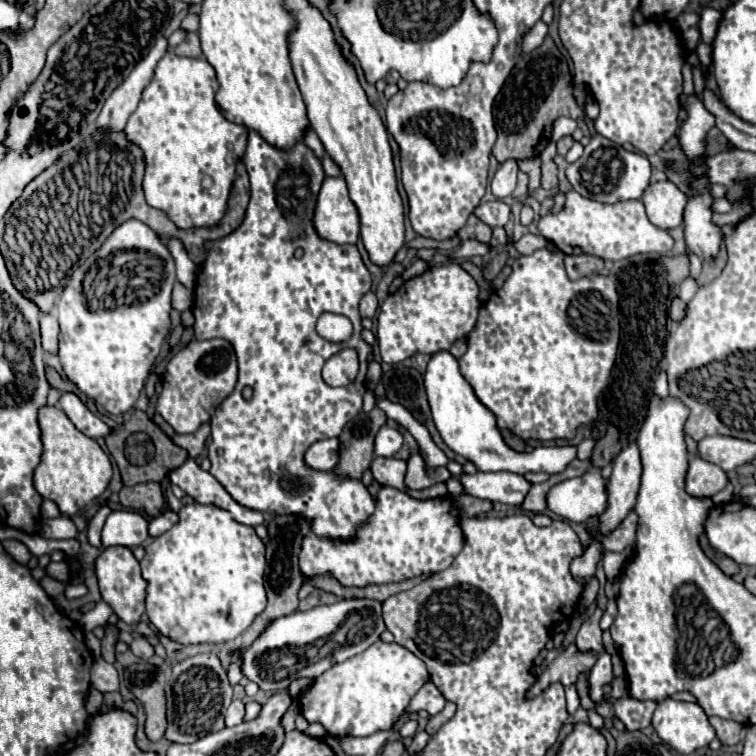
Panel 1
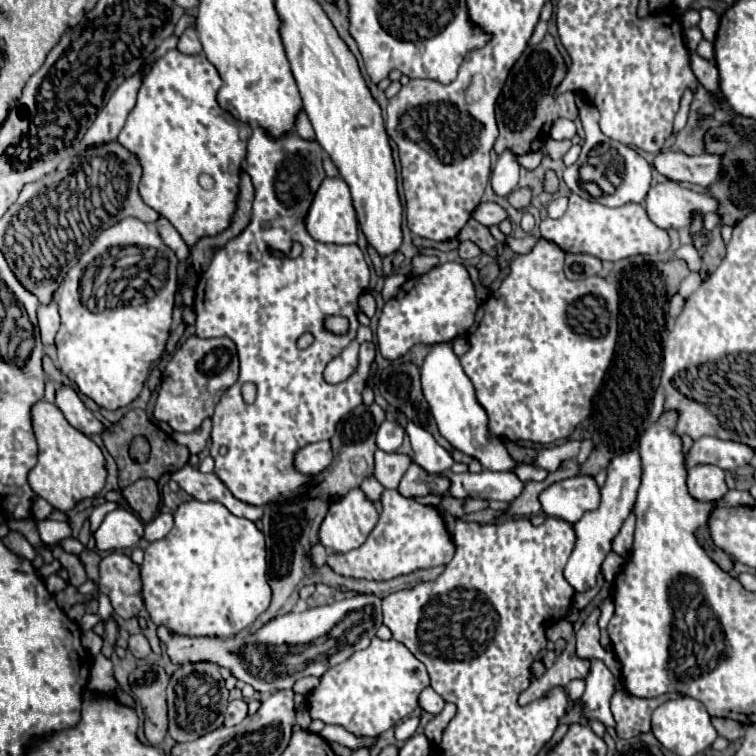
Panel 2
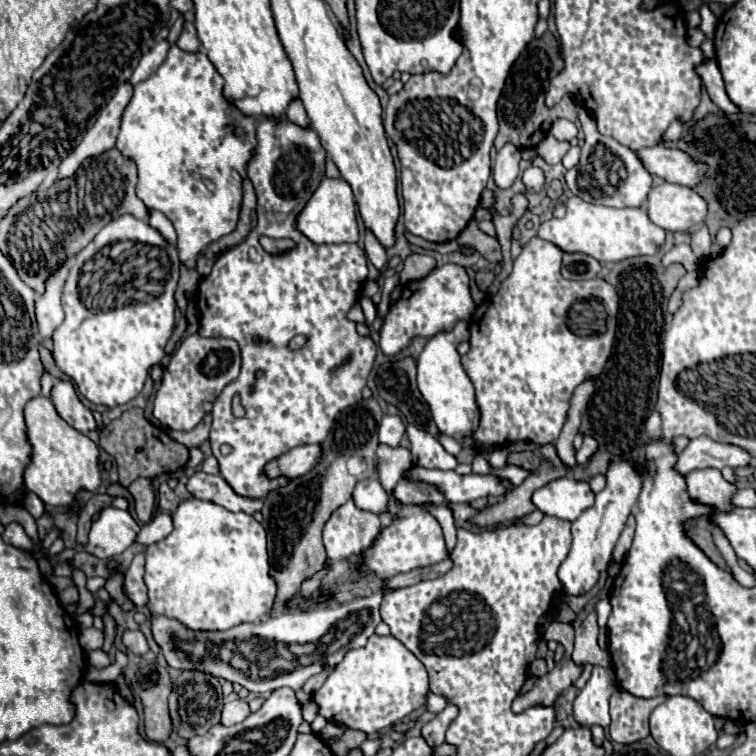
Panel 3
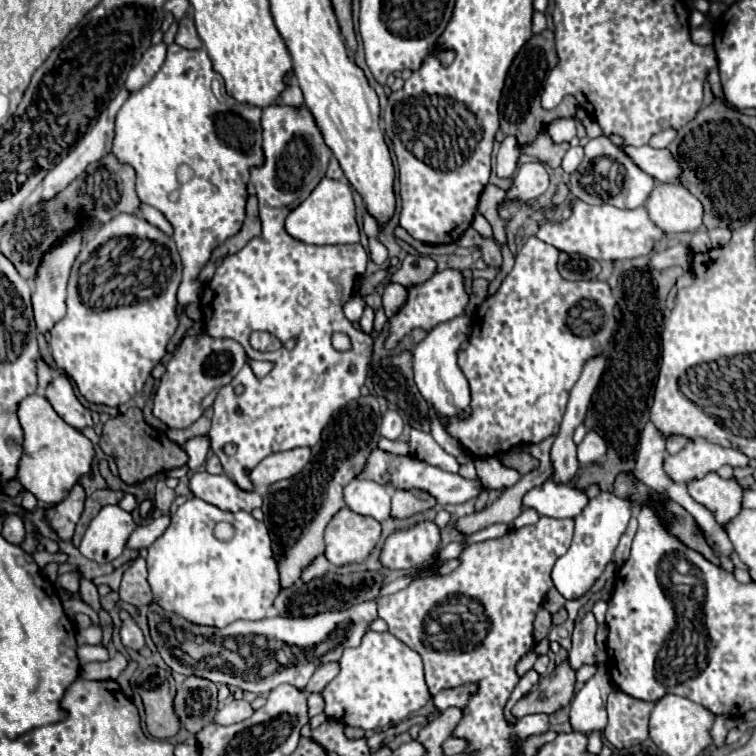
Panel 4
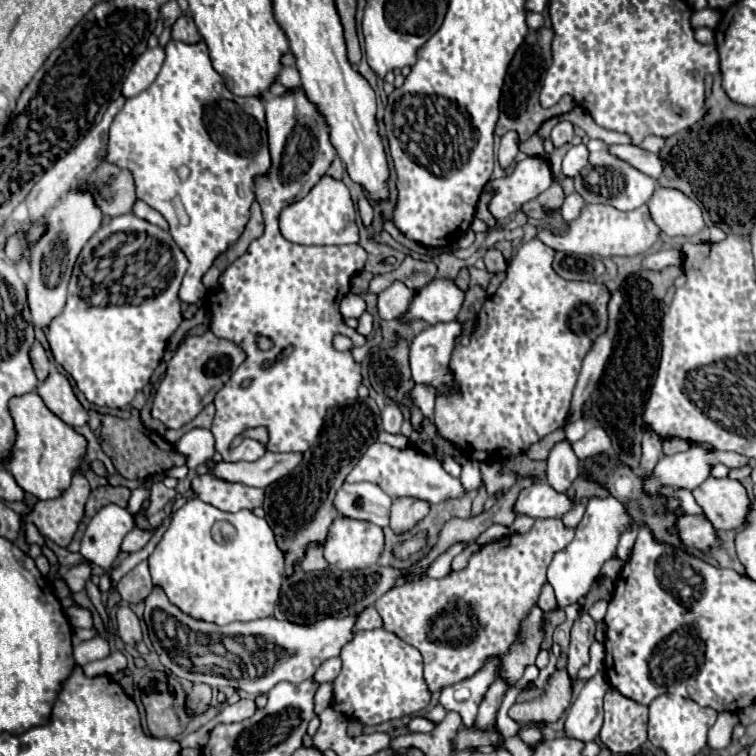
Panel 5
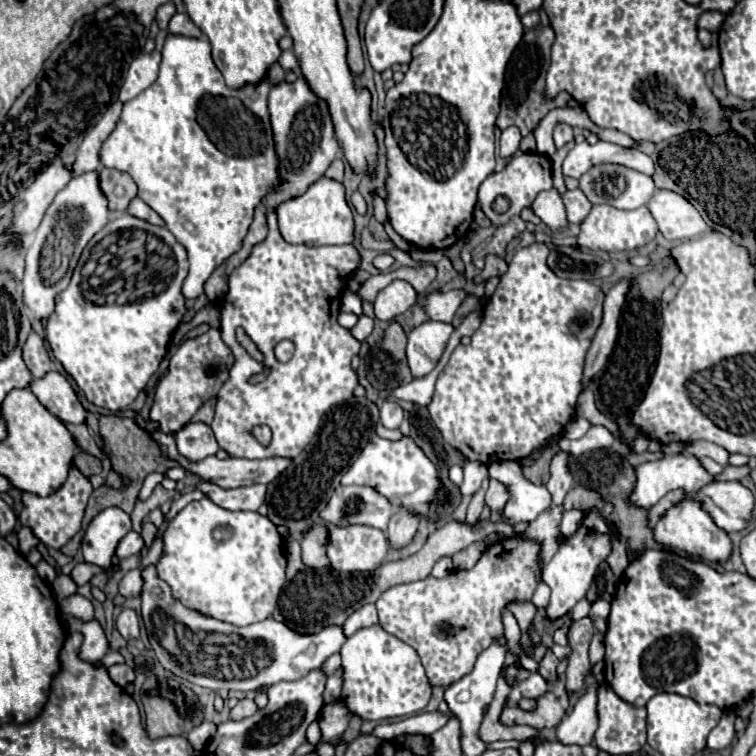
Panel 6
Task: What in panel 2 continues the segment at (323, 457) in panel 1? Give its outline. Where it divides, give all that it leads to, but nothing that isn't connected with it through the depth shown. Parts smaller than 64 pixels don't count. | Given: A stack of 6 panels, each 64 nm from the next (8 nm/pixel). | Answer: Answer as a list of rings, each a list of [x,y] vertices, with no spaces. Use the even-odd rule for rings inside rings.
[[[314,442],[304,448],[300,448],[294,454],[294,468],[296,472],[304,476],[312,476],[316,472],[322,472],[332,460],[332,450],[328,442]]]

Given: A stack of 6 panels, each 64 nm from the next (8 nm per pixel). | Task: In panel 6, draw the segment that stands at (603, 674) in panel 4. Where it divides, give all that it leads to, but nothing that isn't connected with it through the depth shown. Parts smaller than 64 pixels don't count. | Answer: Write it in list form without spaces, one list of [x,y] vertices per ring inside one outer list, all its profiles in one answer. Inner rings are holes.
[[[588,686],[588,690],[580,696],[574,710],[556,726],[558,742],[570,746],[586,746],[592,742],[596,732],[596,686]]]

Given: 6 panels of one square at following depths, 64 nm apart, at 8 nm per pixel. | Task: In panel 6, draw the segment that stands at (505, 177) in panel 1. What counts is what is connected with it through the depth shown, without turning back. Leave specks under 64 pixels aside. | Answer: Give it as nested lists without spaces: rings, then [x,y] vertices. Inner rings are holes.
[[[508,126],[506,130],[502,130],[500,136],[500,154],[502,158],[510,158],[518,152],[518,144],[520,144],[520,130],[516,126]]]

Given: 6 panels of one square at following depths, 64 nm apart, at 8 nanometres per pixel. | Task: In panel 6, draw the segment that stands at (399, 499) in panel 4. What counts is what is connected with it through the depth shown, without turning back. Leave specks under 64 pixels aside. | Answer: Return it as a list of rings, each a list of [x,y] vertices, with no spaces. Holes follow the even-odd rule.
[[[400,508],[390,518],[386,538],[388,538],[392,548],[402,548],[402,546],[408,546],[412,542],[416,528],[418,528],[418,516],[410,514],[406,508]]]

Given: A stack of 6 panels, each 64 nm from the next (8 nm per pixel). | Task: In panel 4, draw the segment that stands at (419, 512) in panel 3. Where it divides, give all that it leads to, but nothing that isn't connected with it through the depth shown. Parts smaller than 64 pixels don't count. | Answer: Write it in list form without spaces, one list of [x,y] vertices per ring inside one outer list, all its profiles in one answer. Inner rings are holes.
[[[420,522],[412,530],[394,532],[388,536],[380,560],[388,568],[410,568],[428,560],[434,554],[438,542],[438,526],[434,522]]]

